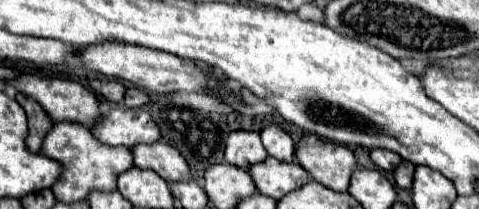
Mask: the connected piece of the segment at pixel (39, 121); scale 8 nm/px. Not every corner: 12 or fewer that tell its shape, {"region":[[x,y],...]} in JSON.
{"region":[[16,95],[28,115],[30,135],[26,145],[32,153],[42,149],[42,141],[52,129],[52,119],[42,105]]}

